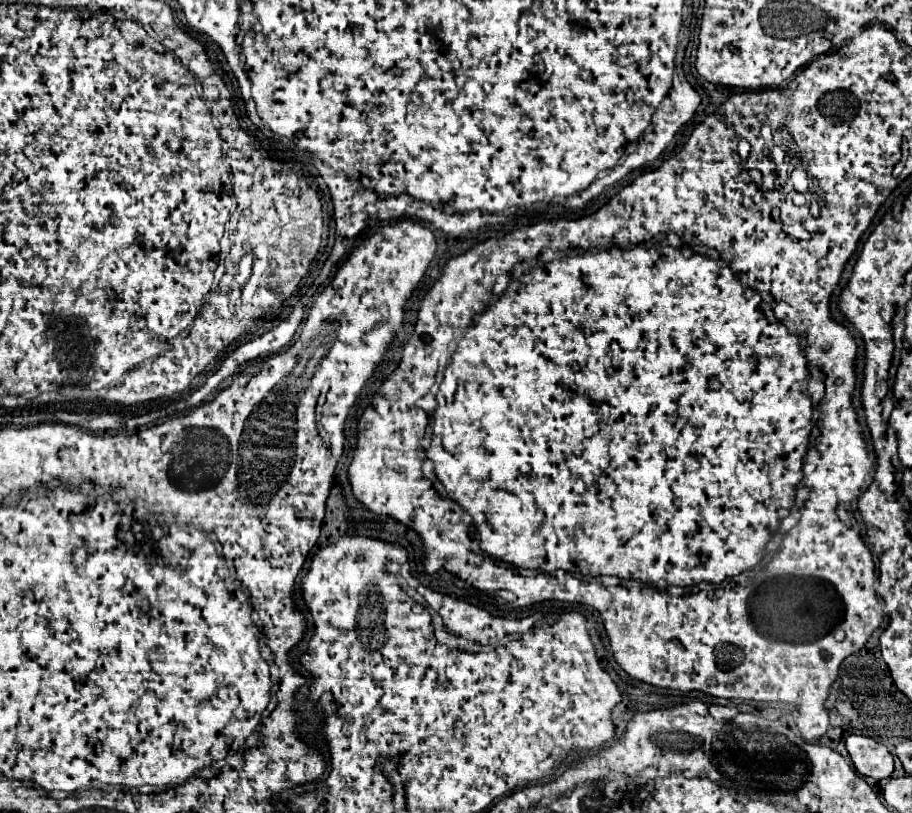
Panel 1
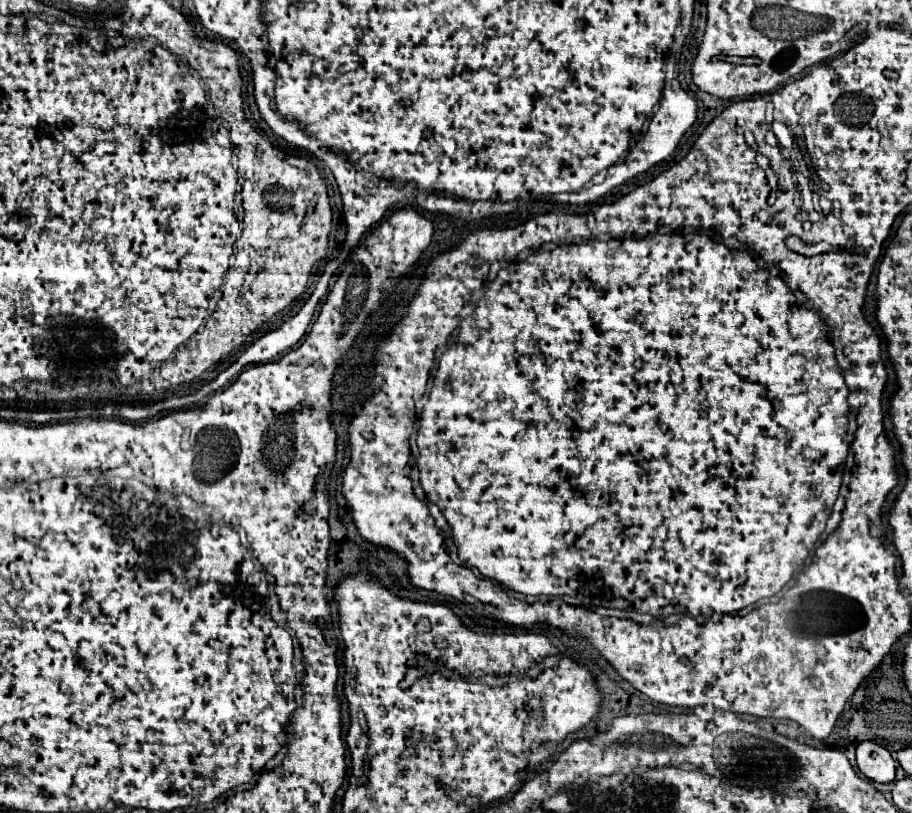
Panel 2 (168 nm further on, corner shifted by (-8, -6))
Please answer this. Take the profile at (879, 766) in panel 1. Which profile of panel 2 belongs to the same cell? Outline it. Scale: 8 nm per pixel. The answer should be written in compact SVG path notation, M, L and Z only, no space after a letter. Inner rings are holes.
M861 742L857 746L857 766L873 782L893 782L895 780L895 760L889 750L875 742Z

